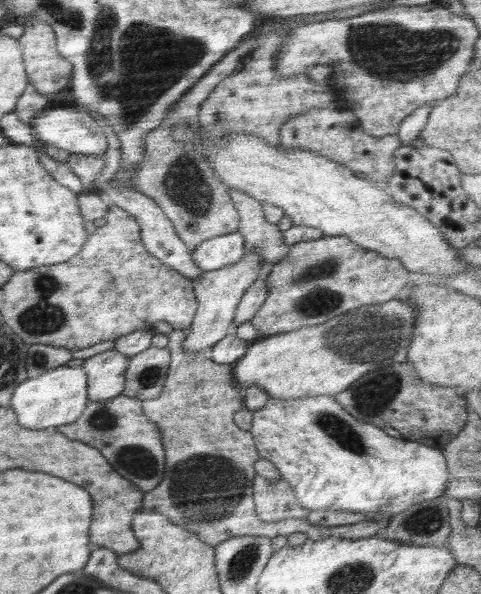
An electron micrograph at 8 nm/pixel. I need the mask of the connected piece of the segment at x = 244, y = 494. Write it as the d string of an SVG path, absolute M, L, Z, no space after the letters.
M190 327L173 330L169 338L167 349L171 354L166 381L158 397L142 401L144 414L152 421L158 431L165 449L164 477L154 489L147 491L142 499L142 510L156 511L169 518L171 522L192 532L200 541L216 547L221 541L229 537L266 536L272 539L278 535L286 536L292 531L303 531L310 539L318 540L328 536L356 539L376 535L386 520L353 523L343 526L318 526L305 519L280 520L277 522L263 522L255 513L254 482L255 463L261 458L256 450L253 435L249 431L240 429L234 423L234 415L244 408L244 392L234 383L233 364L219 364L209 358L208 351L192 355L183 353L182 341L185 341Z

